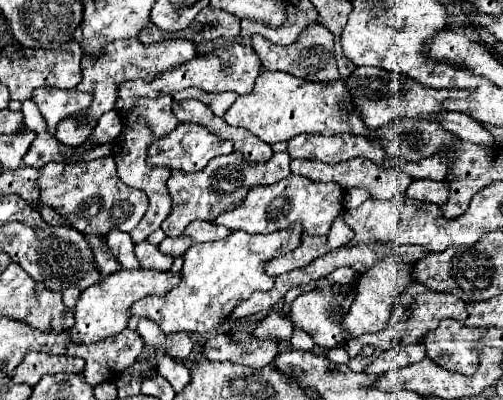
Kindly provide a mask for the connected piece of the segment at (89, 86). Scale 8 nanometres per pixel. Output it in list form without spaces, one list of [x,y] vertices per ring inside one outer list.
[[[125,39],[125,41],[113,41],[113,43],[105,45],[103,51],[105,51],[105,55],[99,57],[99,59],[93,59],[93,57],[83,57],[81,59],[83,81],[77,85],[77,89],[91,93],[93,101],[91,101],[89,109],[79,113],[79,125],[95,123],[103,113],[113,109],[121,83],[133,81],[133,79],[153,81],[157,75],[161,75],[161,73],[197,57],[197,47],[189,39],[165,39],[165,41],[151,43],[151,45],[145,45],[137,39]]]

